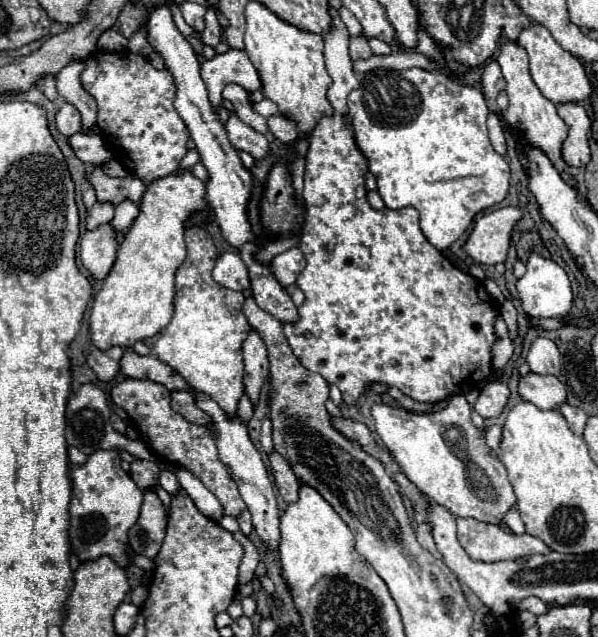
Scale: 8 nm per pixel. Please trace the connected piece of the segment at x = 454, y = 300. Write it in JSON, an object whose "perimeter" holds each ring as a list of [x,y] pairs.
{"perimeter":[[[339,16],[332,21],[333,31],[325,33],[325,65],[333,79],[327,99],[335,115],[323,117],[309,141],[303,189],[307,219],[299,241],[307,267],[297,277],[297,287],[303,291],[305,301],[299,307],[299,319],[283,323],[283,331],[301,365],[319,373],[327,383],[337,385],[347,405],[357,405],[363,395],[387,393],[389,387],[397,387],[415,401],[439,403],[451,395],[467,393],[491,377],[493,343],[499,339],[495,333],[499,305],[481,281],[451,265],[451,261],[425,239],[419,229],[417,209],[377,211],[367,203],[363,179],[367,159],[355,145],[351,119],[347,115],[347,95],[359,87],[359,81],[347,51],[347,27]]]}

